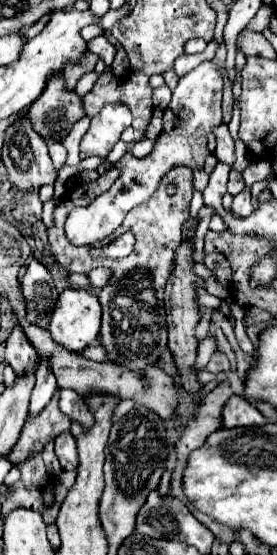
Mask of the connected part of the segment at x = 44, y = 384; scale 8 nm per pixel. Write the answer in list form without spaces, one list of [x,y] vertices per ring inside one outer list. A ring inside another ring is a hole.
[[[41,362],[39,364],[39,372],[37,372],[37,384],[33,388],[31,394],[31,406],[29,406],[29,416],[39,414],[39,410],[43,410],[43,406],[47,406],[47,402],[51,400],[53,392],[57,390],[55,386],[55,376],[51,372],[49,362]]]

